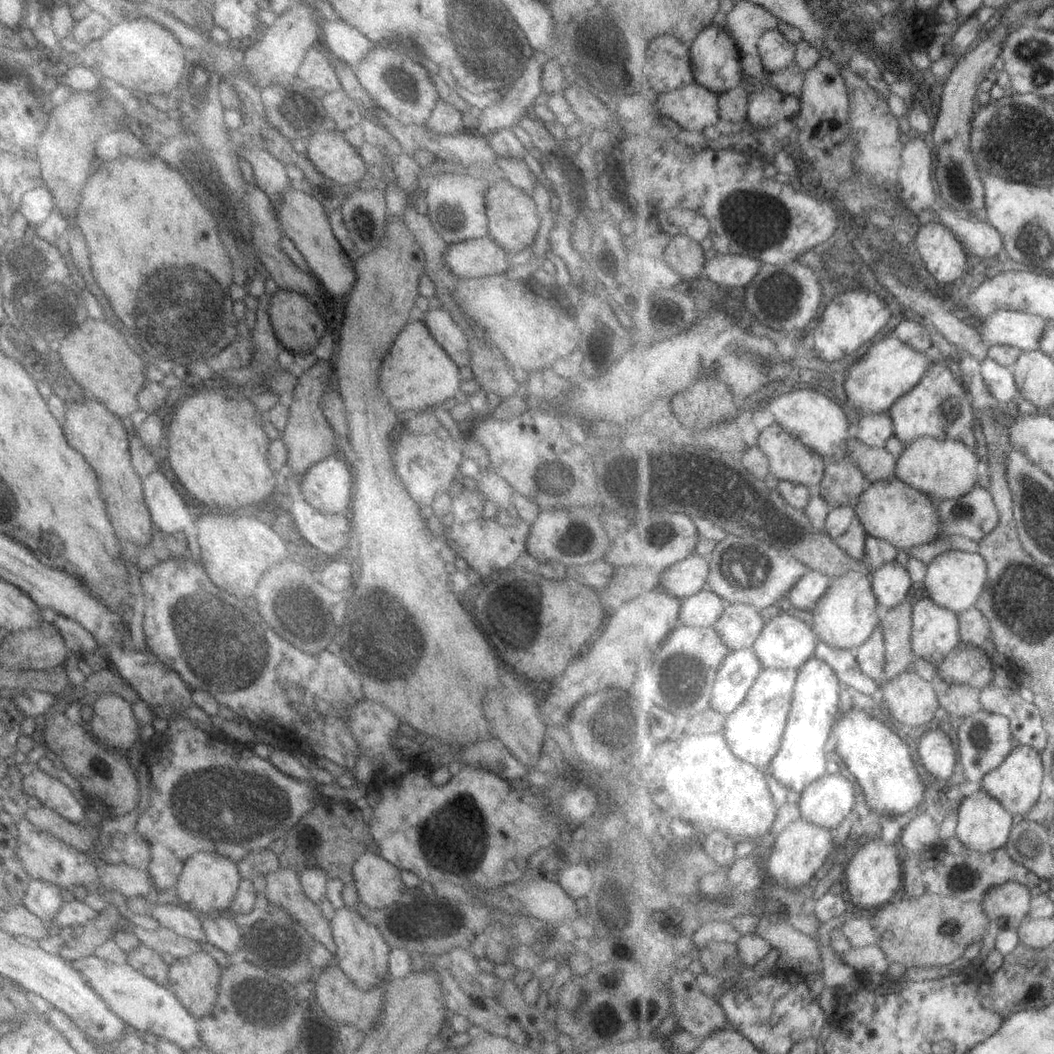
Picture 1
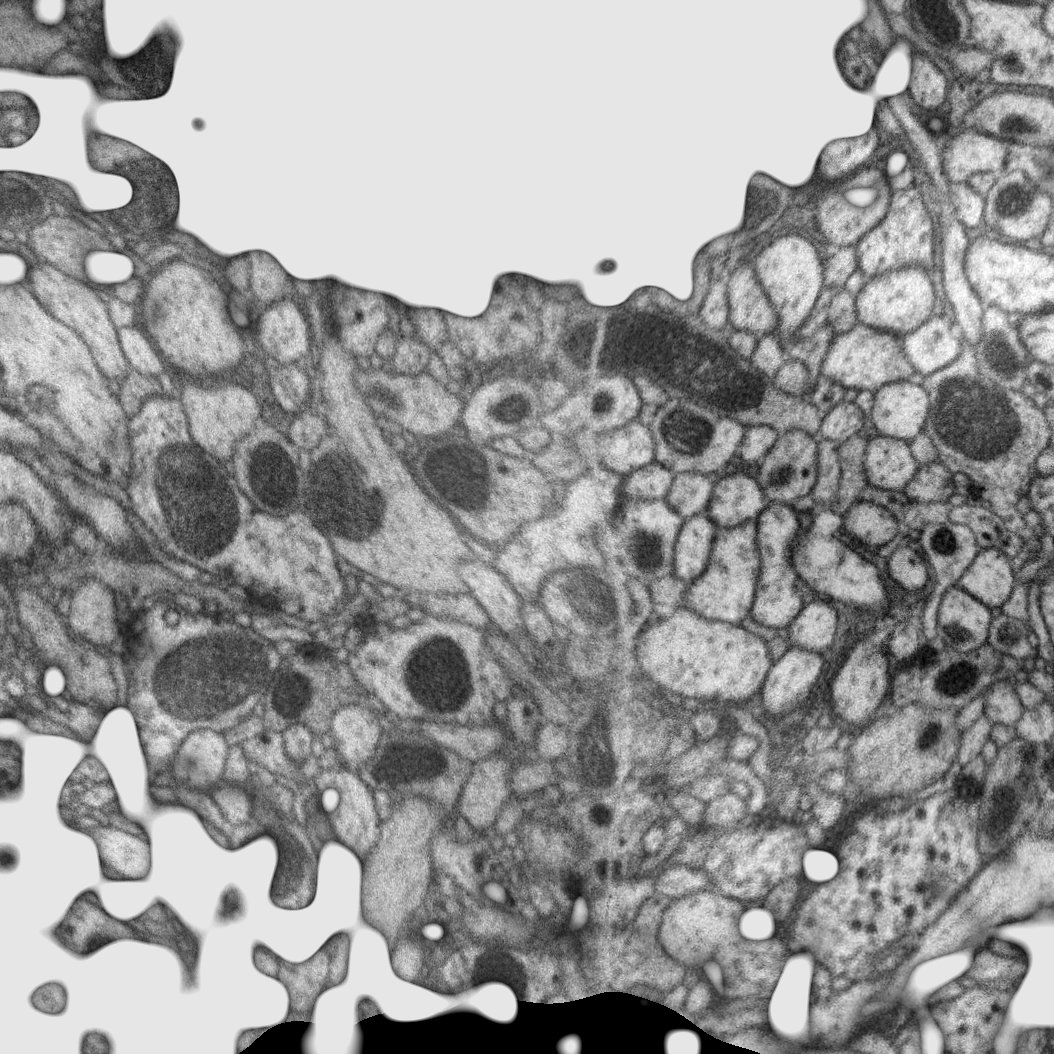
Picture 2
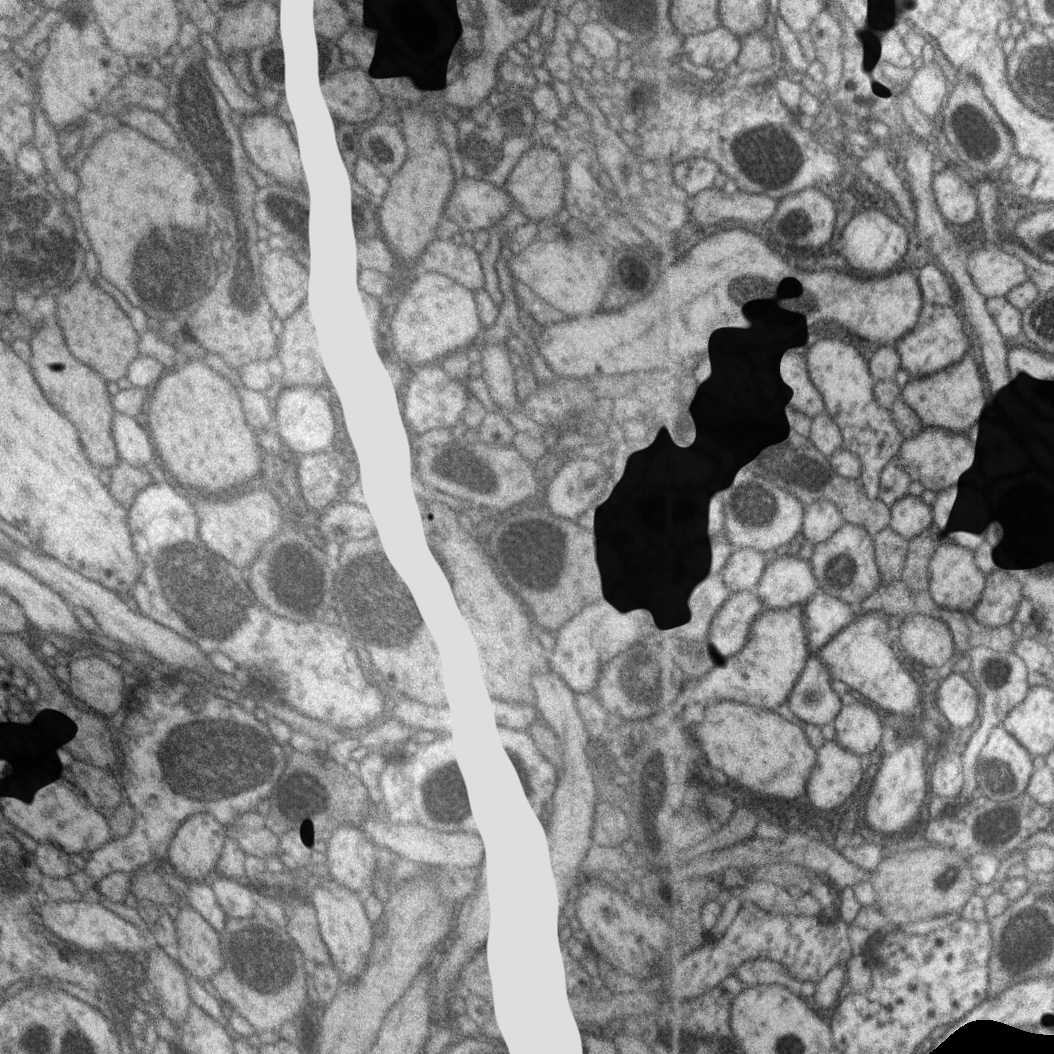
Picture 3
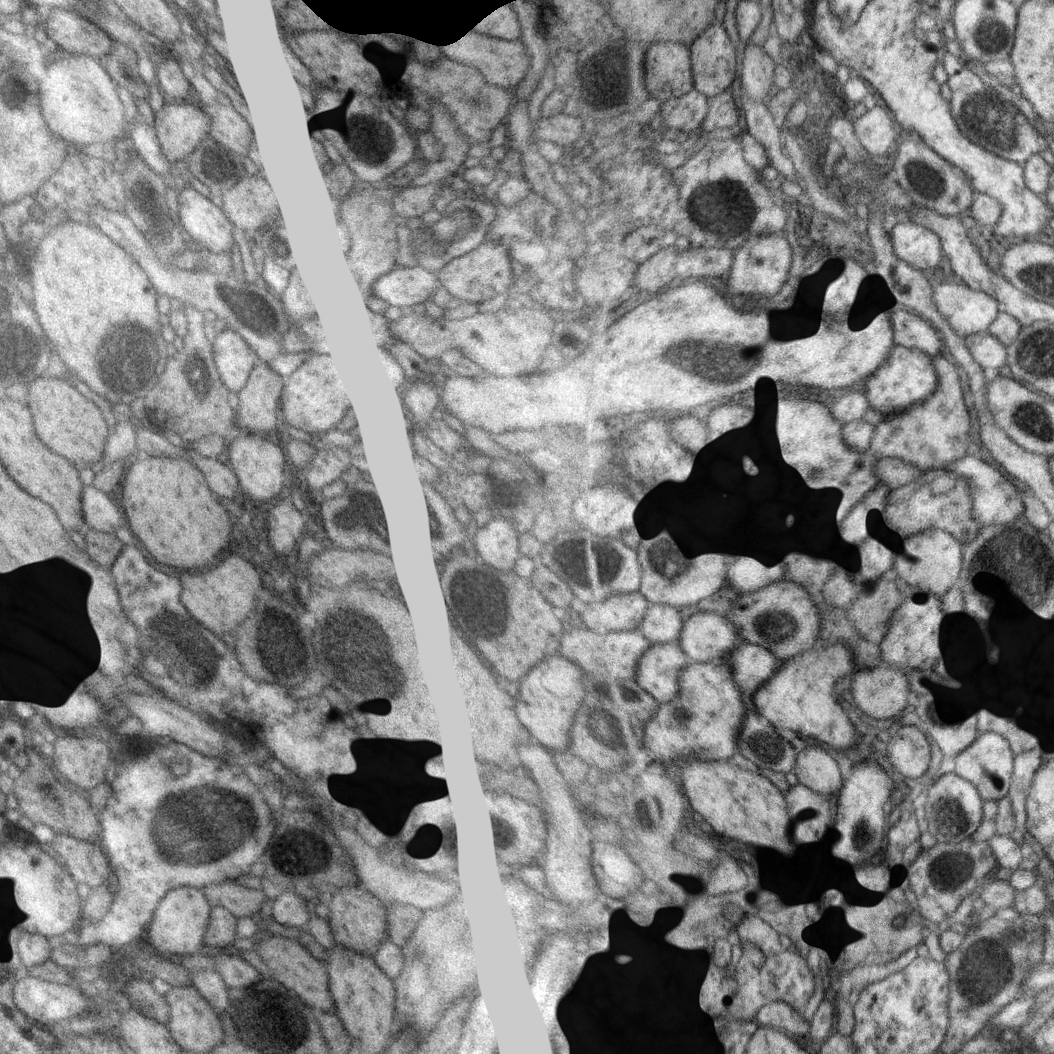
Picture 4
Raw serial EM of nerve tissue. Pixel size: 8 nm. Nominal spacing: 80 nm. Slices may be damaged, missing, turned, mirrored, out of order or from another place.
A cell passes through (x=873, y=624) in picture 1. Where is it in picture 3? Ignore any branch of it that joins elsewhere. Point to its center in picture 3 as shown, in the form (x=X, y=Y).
(x=847, y=566)

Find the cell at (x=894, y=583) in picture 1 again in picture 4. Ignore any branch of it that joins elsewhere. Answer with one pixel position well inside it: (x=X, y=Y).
(x=873, y=560)

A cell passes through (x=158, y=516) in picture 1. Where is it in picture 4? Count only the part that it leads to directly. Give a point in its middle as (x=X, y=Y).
(x=98, y=513)

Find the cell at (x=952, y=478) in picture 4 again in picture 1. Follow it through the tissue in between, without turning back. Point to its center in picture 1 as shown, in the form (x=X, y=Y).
(x=891, y=510)

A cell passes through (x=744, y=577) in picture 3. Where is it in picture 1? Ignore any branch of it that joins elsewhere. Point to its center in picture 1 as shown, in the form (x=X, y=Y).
(x=741, y=626)

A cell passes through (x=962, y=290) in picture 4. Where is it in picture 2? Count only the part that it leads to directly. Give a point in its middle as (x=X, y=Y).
(x=967, y=154)

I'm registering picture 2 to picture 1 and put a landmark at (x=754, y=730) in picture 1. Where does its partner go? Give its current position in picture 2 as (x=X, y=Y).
(x=733, y=588)

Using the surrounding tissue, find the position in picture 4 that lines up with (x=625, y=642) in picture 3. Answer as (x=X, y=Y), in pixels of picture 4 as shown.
(x=578, y=691)

